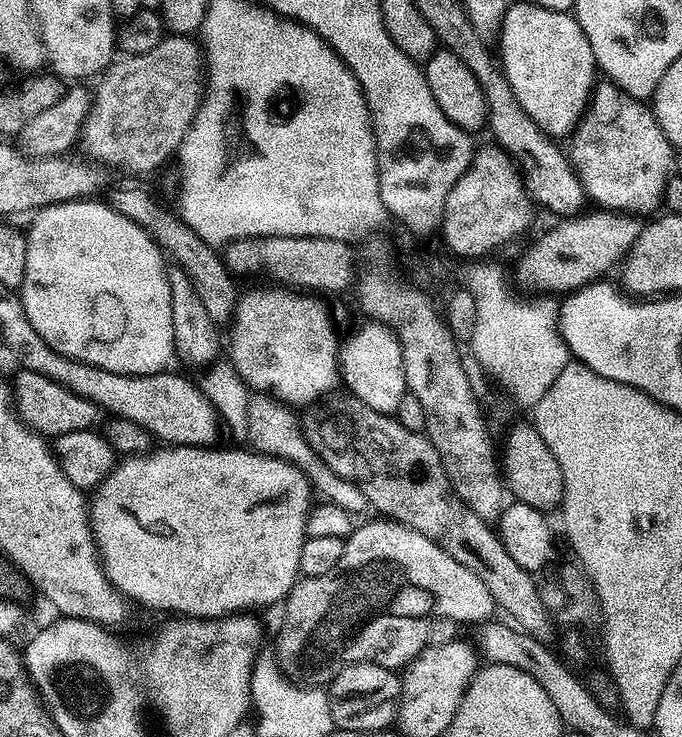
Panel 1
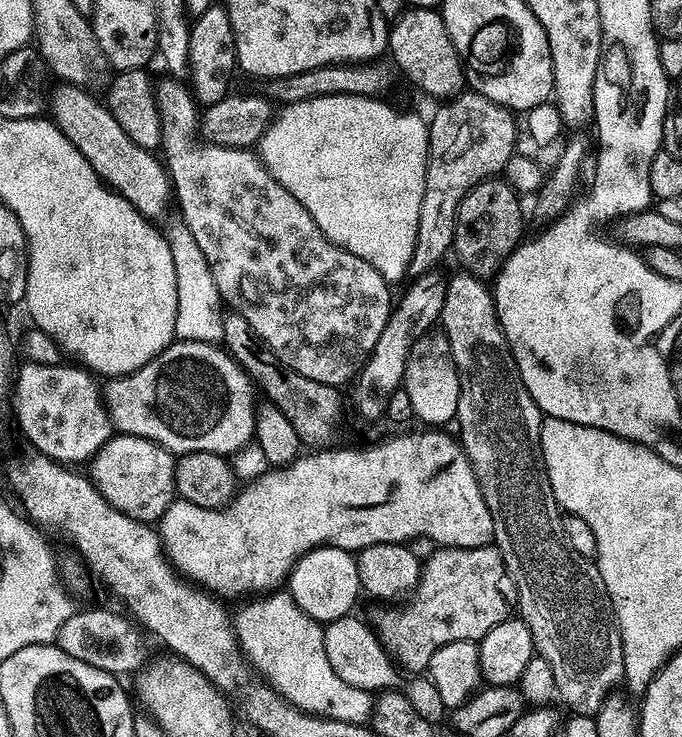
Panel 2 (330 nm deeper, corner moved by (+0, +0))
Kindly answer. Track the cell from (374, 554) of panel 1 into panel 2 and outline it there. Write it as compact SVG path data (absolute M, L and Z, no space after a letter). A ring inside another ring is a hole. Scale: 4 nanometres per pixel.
M495 546L486 548L437 547L423 561L420 580L401 608L380 606L370 624L388 655L405 673L423 673L434 650L446 642L479 642L498 622L509 619L504 601L506 569Z

